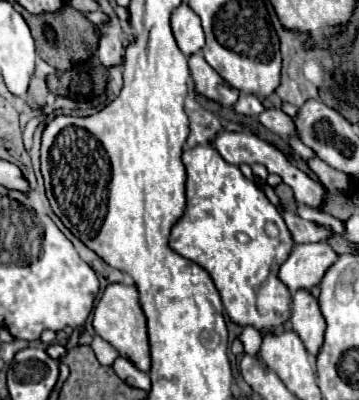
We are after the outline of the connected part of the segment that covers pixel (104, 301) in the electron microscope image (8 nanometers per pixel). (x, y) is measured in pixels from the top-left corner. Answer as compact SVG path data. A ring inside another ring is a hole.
M111 283L105 287L103 297L99 299L99 303L93 309L93 329L99 337L103 337L107 343L111 343L121 357L133 361L141 371L145 371L145 373L149 371L151 359L149 359L147 327L145 327L145 315L141 311L135 285Z

